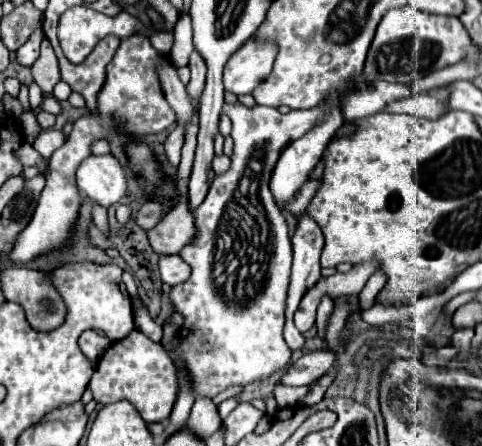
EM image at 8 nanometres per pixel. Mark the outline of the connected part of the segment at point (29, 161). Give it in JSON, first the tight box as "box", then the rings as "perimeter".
{"box":[16,144,48,174],"perimeter":[[[24,144],[24,146],[16,152],[16,156],[20,158],[20,162],[22,162],[24,166],[36,166],[36,168],[40,170],[40,174],[46,174],[46,170],[48,170],[46,160],[44,160],[30,144]]]}

